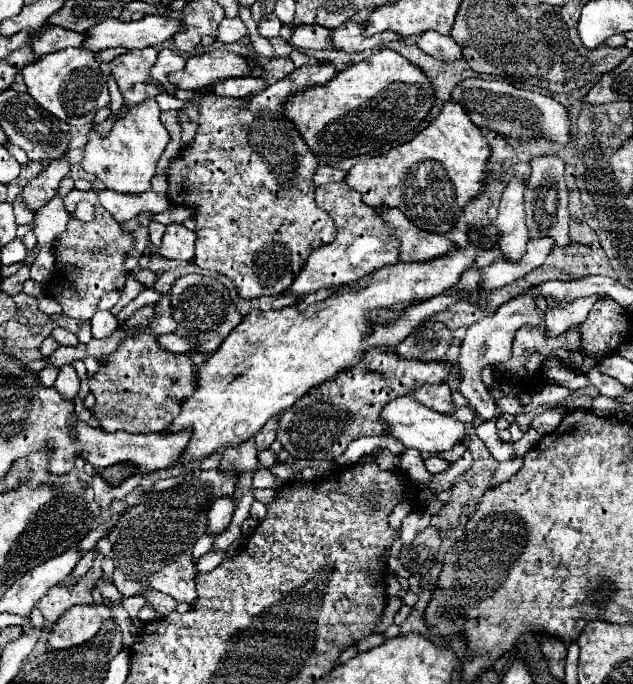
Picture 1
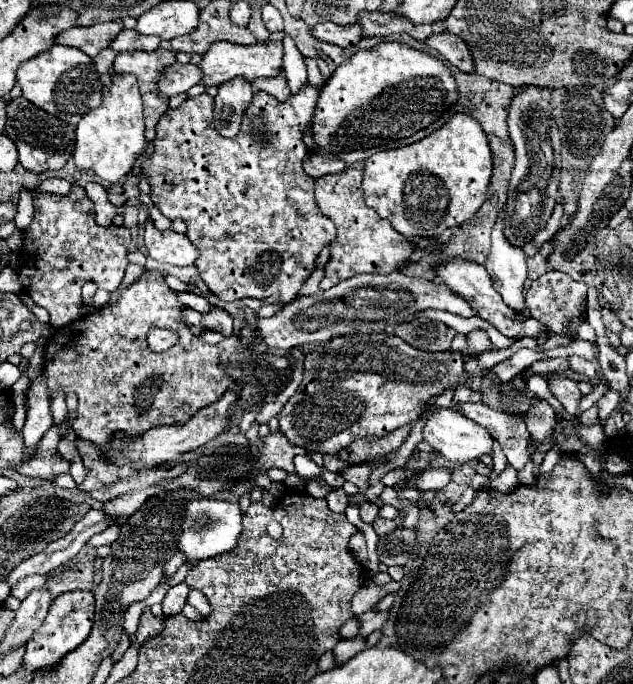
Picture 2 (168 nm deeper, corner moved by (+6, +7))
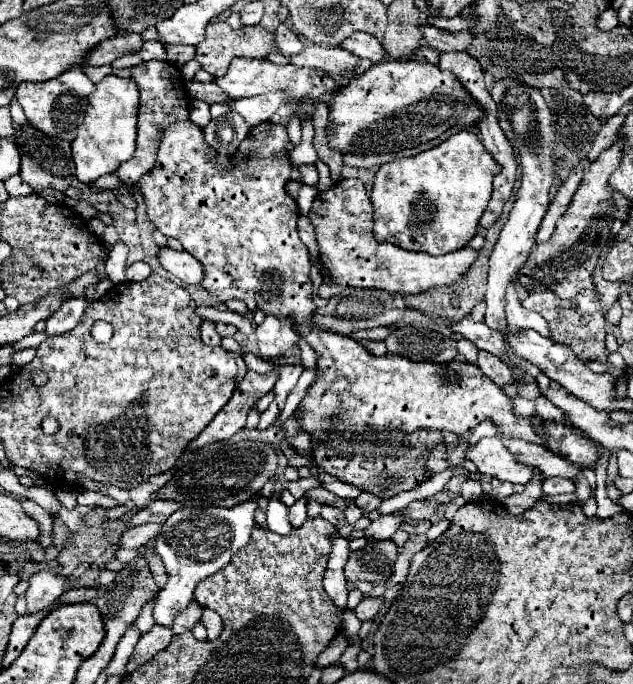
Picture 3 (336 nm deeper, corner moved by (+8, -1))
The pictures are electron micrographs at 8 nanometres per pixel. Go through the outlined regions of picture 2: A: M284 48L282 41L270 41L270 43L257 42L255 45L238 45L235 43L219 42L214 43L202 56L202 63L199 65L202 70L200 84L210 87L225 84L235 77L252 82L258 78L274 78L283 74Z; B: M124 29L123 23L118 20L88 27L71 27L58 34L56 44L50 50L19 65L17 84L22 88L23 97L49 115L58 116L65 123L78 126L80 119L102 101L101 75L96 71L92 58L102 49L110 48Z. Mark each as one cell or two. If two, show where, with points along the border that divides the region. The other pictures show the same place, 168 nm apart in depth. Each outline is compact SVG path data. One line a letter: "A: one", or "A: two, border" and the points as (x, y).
A: one
B: two, border (56, 43), (79, 48), (91, 58)

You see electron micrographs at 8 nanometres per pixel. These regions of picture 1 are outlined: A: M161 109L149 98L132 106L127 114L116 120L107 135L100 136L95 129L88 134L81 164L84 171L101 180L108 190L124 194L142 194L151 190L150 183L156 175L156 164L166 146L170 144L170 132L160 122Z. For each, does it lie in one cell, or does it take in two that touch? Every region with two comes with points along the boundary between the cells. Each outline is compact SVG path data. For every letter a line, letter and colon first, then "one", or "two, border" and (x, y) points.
A: one

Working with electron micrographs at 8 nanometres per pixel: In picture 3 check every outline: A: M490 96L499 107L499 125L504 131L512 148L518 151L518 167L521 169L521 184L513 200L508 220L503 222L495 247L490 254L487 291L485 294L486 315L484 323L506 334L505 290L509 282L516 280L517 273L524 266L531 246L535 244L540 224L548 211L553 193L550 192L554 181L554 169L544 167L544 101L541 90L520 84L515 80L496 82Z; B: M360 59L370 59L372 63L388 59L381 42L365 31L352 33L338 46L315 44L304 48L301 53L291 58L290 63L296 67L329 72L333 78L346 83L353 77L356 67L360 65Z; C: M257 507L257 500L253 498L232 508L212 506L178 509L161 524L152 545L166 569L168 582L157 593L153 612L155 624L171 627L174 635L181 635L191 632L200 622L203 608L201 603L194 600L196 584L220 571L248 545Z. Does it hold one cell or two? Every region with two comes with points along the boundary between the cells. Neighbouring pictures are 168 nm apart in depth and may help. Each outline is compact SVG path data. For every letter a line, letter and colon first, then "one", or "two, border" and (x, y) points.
A: one
B: two, border (336, 46), (351, 52), (359, 59)
C: two, border (193, 600), (173, 618), (171, 626)

